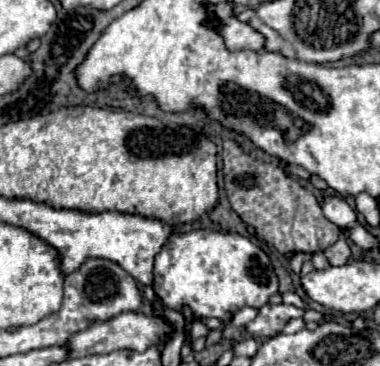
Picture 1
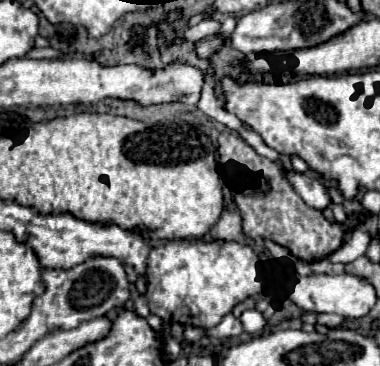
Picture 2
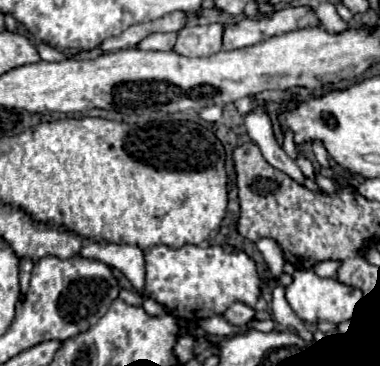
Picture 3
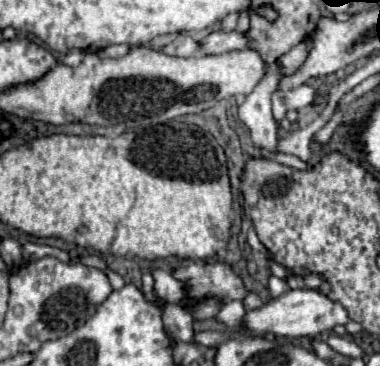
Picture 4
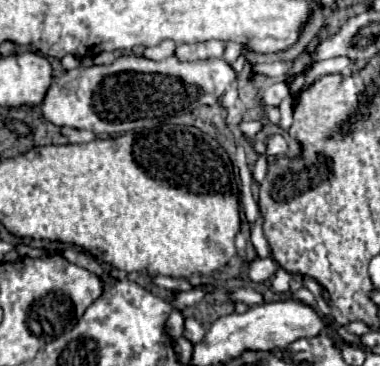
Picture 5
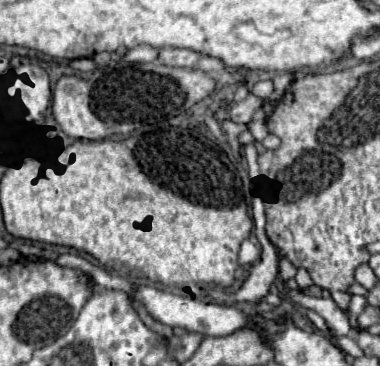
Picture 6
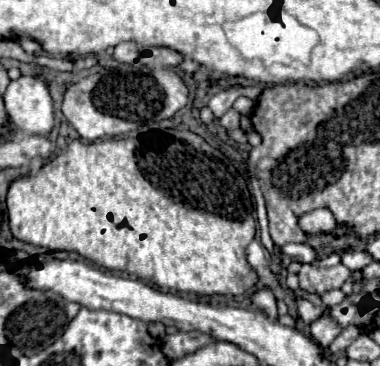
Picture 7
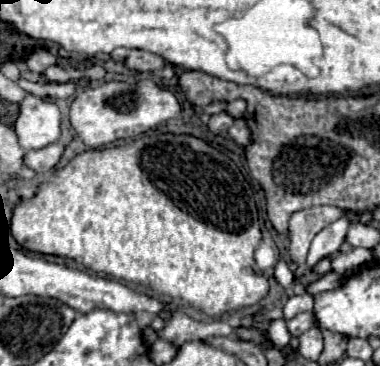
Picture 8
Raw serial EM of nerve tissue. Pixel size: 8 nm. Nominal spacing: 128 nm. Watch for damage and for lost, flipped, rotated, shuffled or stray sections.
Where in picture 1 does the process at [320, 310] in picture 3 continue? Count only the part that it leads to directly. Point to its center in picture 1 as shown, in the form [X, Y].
[358, 287]

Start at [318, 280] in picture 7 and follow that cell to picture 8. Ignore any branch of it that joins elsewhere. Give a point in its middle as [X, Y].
[303, 226]

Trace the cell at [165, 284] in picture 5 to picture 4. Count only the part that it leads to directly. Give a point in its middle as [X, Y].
[148, 281]

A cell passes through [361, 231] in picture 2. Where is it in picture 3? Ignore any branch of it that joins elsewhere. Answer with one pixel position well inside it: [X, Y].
[327, 270]

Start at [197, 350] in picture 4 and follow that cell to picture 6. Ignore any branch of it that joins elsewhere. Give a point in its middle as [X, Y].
[182, 349]

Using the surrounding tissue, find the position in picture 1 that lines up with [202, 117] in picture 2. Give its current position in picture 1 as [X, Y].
[209, 117]

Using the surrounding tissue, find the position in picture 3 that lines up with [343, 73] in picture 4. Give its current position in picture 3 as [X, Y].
[338, 73]

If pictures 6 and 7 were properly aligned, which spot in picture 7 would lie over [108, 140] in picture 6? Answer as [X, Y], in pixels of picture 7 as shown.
[107, 138]

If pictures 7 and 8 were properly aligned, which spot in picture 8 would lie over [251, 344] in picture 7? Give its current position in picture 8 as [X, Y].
[252, 344]

